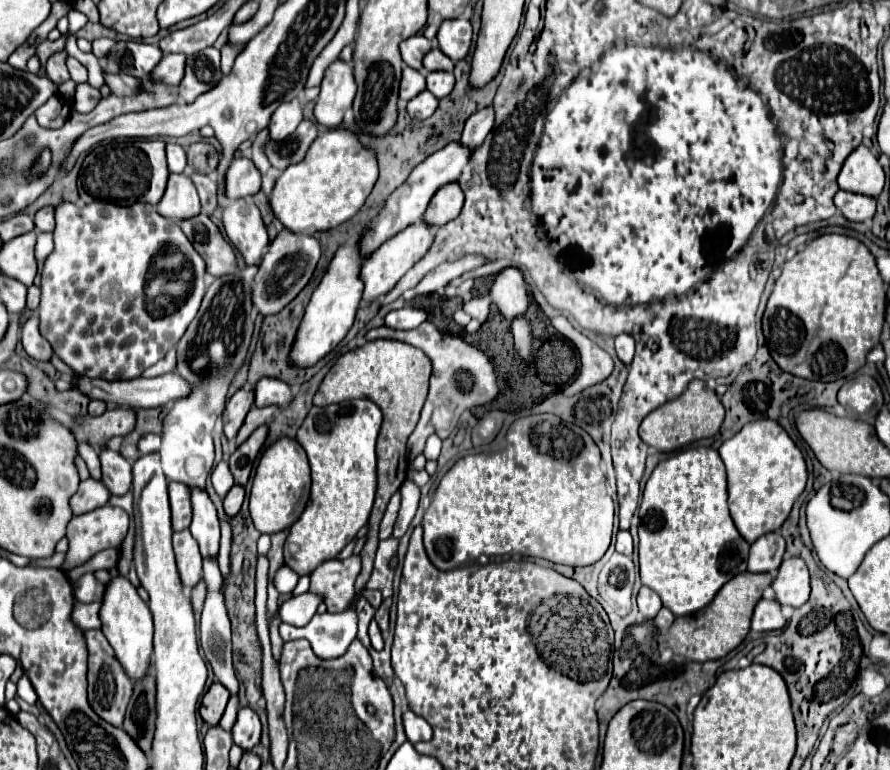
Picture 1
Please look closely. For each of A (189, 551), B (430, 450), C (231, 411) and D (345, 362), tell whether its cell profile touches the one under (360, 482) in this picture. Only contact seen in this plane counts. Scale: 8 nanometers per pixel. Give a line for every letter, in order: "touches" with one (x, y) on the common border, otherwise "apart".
A: apart
B: apart
C: apart
D: touches (375, 441)

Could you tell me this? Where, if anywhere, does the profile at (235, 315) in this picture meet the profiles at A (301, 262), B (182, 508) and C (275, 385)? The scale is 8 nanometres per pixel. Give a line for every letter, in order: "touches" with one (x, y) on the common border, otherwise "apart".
A: touches (252, 302)
B: touches (180, 481)
C: apart

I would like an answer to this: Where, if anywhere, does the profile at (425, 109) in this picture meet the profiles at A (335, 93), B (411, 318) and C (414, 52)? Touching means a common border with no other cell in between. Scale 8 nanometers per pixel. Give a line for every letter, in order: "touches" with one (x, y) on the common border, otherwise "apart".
A: apart
B: apart
C: apart

